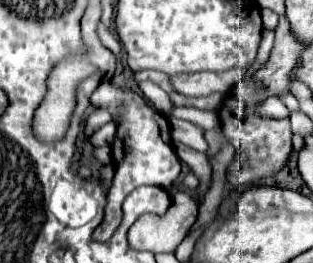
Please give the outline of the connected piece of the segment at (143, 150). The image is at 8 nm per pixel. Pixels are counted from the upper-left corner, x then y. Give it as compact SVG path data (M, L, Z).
M103 81L95 93L91 95L91 105L107 109L115 121L115 139L113 139L113 161L115 161L115 177L111 189L107 191L105 217L101 225L93 231L95 241L107 241L121 223L121 203L123 199L139 185L161 185L169 189L181 173L181 161L173 151L173 141L169 135L169 123L163 115L151 109L145 99L131 91L115 85L113 81Z

